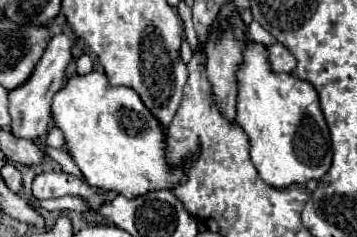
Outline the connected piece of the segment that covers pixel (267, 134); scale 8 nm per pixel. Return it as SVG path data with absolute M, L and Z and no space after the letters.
M252 40L246 42L244 64L238 70L238 86L240 90L236 122L244 128L246 136L250 138L250 156L262 180L266 180L274 188L286 188L290 184L306 184L308 180L320 180L330 170L332 144L314 86L310 82L298 80L294 74L272 74L266 48L262 44L254 44Z

